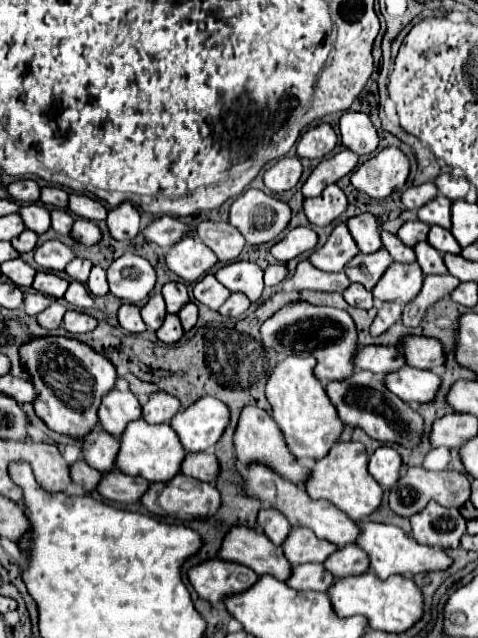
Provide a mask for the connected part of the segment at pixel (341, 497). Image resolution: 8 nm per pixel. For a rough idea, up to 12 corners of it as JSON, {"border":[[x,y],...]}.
{"border":[[337,443],[305,489],[357,523],[383,489],[367,473],[361,443]]}

